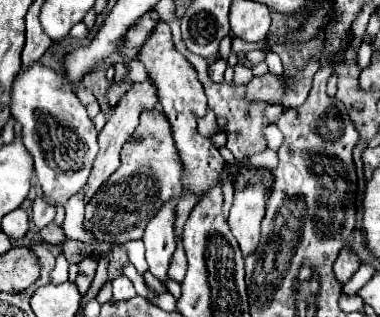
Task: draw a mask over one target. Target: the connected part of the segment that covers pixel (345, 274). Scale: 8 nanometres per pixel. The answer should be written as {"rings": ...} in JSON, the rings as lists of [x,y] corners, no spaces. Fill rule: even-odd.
{"rings":[[[342,250],[338,260],[334,262],[334,276],[338,278],[340,284],[346,284],[352,278],[352,274],[358,270],[358,266],[360,266],[358,258],[352,252]]]}

